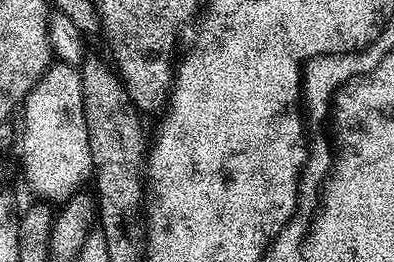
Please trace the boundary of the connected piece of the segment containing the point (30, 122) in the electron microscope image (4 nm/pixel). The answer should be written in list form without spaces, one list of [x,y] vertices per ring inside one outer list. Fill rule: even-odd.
[[[54,63],[39,79],[37,86],[25,96],[23,114],[25,113],[25,130],[19,133],[21,161],[25,164],[25,177],[33,189],[38,189],[45,199],[60,197],[65,199],[79,189],[80,183],[91,169],[89,159],[89,140],[87,139],[87,119],[83,115],[83,95],[81,94],[81,77],[74,66]]]

